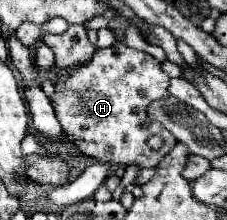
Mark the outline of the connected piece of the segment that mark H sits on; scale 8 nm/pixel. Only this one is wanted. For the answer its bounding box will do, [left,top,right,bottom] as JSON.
[55,42,177,168]

